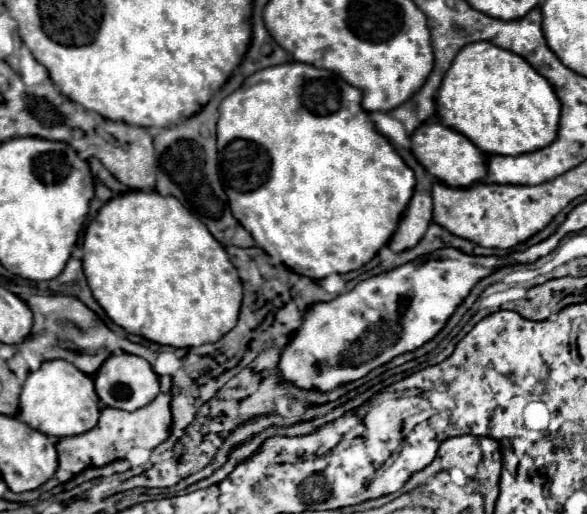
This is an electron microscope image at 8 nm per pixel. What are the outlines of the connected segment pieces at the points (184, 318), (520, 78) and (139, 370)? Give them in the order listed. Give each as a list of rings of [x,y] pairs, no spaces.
[[[128,191],[114,195],[88,225],[82,249],[84,273],[94,299],[106,315],[128,333],[160,345],[188,349],[220,341],[238,321],[242,305],[242,283],[238,271],[208,227],[176,197],[164,197],[156,191]]]
[[[488,41],[466,45],[446,71],[438,101],[444,127],[468,135],[480,151],[490,155],[522,155],[548,147],[558,135],[560,101],[552,85],[520,55]]]
[[[120,353],[120,355],[108,357],[104,361],[104,365],[100,367],[100,371],[96,373],[94,383],[96,383],[96,395],[100,397],[100,401],[106,407],[116,407],[116,409],[124,409],[124,411],[136,411],[140,407],[146,407],[160,393],[160,381],[158,381],[158,375],[152,371],[150,363],[146,359],[142,359],[138,355],[130,355],[130,353]]]

